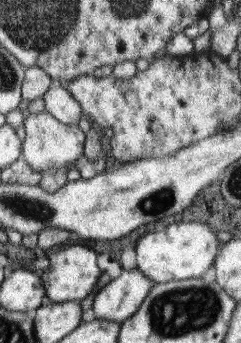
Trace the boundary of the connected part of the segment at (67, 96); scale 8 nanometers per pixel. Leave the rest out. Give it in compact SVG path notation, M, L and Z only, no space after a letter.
M66 85L49 88L42 98L45 103L45 111L52 117L57 118L58 121L65 122L66 124L78 124L79 119L85 116L80 102L70 93Z

